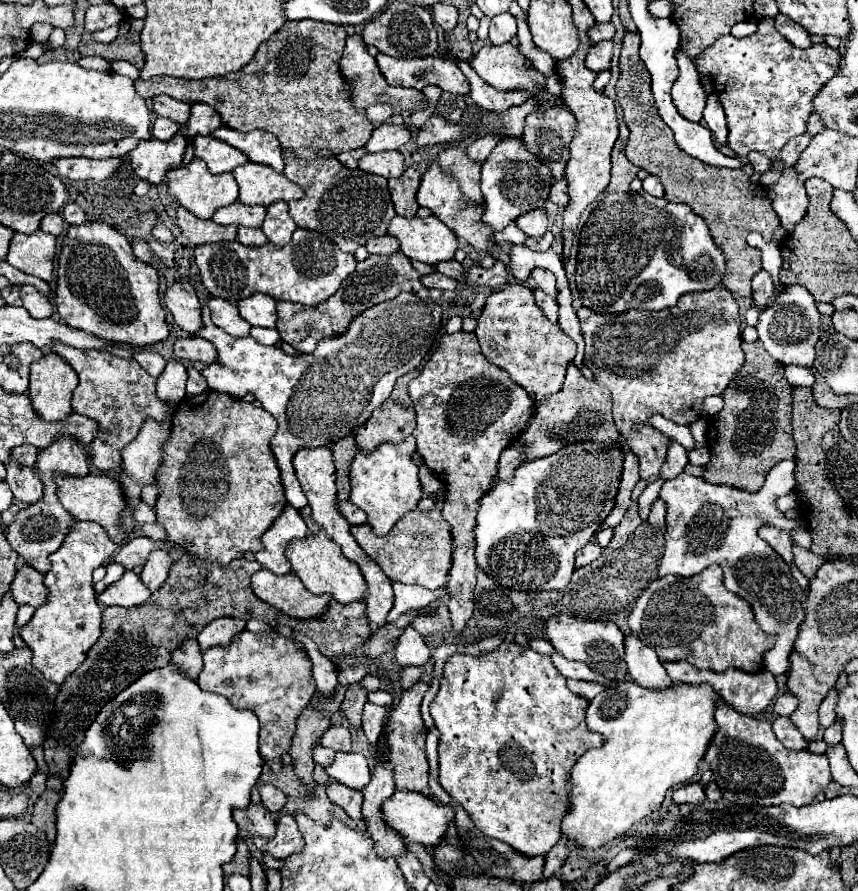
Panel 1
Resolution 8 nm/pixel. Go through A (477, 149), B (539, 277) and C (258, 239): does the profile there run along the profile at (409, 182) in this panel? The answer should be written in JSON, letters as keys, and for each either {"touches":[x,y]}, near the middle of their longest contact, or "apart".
{"A":"apart","B":"apart","C":"apart"}

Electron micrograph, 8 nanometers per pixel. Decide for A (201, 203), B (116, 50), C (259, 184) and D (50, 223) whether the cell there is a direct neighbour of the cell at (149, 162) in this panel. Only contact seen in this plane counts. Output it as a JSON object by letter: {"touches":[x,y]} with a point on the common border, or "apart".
{"A":{"touches":[170,169]},"B":"apart","C":"apart","D":"apart"}

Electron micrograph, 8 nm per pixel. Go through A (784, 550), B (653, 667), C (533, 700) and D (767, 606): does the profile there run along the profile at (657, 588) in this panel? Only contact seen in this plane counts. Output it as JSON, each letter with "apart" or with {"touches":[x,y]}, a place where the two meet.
{"A":"apart","B":{"touches":[648,645]},"C":"apart","D":{"touches":[737,595]}}

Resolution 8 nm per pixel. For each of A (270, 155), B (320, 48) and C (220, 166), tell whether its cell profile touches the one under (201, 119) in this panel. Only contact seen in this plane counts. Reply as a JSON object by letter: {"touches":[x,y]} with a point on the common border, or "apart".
{"A":{"touches":[217,128]},"B":{"touches":[213,109]},"C":{"touches":[201,135]}}

